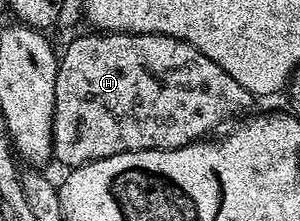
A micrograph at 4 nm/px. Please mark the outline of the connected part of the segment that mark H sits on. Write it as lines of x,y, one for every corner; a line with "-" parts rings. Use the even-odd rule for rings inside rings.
89,31
83,35
75,36
74,40
61,50
58,62
58,74
56,75
56,103
54,104
54,152
53,156
65,167
83,165
99,161
112,155
120,155
128,151
144,151
145,149
179,149
190,145
194,141
200,141
211,136
210,133
217,125
222,125
233,113
246,115
255,108
256,98
252,96
220,63
212,63
208,55
196,51
187,41
181,41
175,37
165,37
159,33
107,33
105,31

